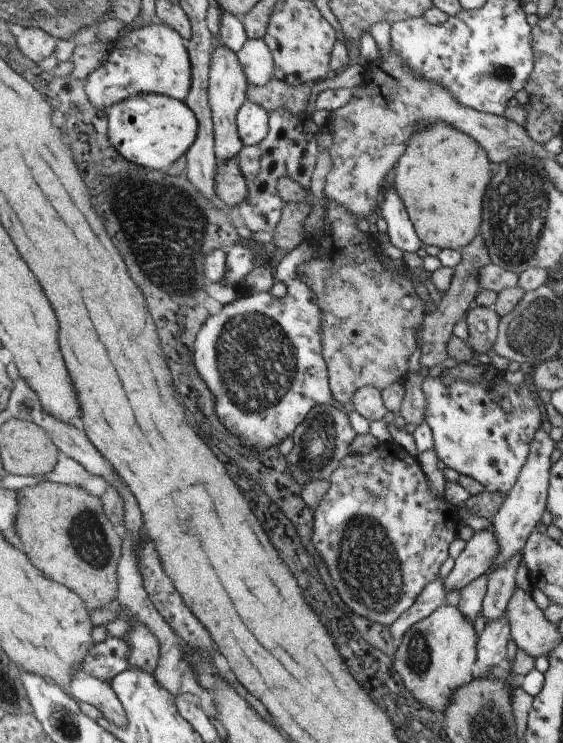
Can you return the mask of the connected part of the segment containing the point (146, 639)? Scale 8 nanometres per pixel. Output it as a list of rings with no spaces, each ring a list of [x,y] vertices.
[[[128,619],[133,630],[129,630],[129,635],[124,641],[129,643],[131,649],[130,667],[141,667],[153,673],[159,666],[162,650],[158,638],[145,626]]]

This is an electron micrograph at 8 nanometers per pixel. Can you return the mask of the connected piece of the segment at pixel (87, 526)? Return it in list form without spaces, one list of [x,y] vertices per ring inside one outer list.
[[[45,481],[35,488],[25,487],[20,492],[20,516],[16,527],[17,536],[25,546],[29,558],[47,578],[75,591],[88,606],[98,611],[116,603],[119,592],[117,564],[123,556],[123,538],[119,536],[115,524],[107,518],[101,498],[91,496],[82,486]]]

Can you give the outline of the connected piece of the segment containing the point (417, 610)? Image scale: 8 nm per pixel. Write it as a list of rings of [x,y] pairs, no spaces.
[[[441,578],[430,582],[423,590],[415,604],[409,610],[406,610],[399,618],[399,622],[395,622],[395,626],[391,626],[391,634],[395,640],[403,638],[419,621],[431,616],[439,607],[445,605],[445,596],[447,589]]]

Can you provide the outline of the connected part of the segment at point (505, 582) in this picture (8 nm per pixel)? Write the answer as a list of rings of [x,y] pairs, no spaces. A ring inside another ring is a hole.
[[[520,551],[513,561],[501,565],[489,575],[488,591],[482,610],[485,624],[489,621],[498,621],[507,614],[508,604],[517,588],[515,574],[517,574],[521,560],[523,560],[523,551]]]

